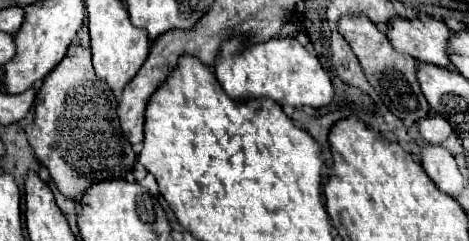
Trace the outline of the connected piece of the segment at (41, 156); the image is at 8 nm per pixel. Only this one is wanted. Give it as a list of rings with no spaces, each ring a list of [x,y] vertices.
[[[78,42],[70,44],[64,60],[44,78],[44,84],[34,100],[34,122],[30,128],[26,128],[26,134],[38,160],[50,170],[50,176],[56,182],[58,190],[68,198],[80,198],[96,182],[126,178],[128,170],[136,162],[136,154],[124,140],[120,130],[114,94],[108,84],[98,80],[98,76],[94,74],[90,50],[82,48]]]

